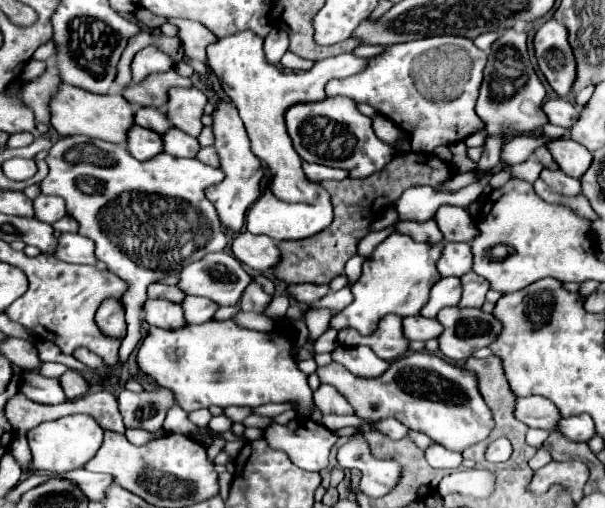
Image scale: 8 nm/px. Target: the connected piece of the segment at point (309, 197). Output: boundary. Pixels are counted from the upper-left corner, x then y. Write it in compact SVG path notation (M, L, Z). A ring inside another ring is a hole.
M238 31L234 35L222 37L208 45L208 65L214 75L220 79L222 89L236 105L240 119L244 121L252 153L258 155L262 163L274 175L270 183L270 191L274 197L266 193L250 207L246 215L246 229L256 235L268 235L274 241L284 239L306 239L332 223L332 203L330 195L318 185L306 179L300 167L300 157L294 153L290 135L286 133L284 115L292 105L298 103L316 103L324 101L324 85L330 79L340 79L354 75L364 69L368 59L358 59L352 53L344 53L338 57L316 61L312 69L300 73L282 73L278 67L270 65L262 51L262 39L250 31Z

